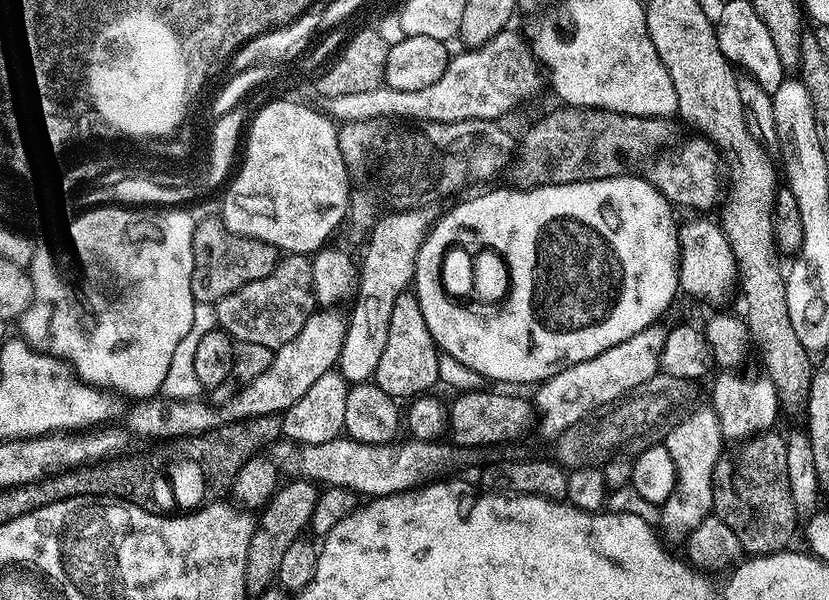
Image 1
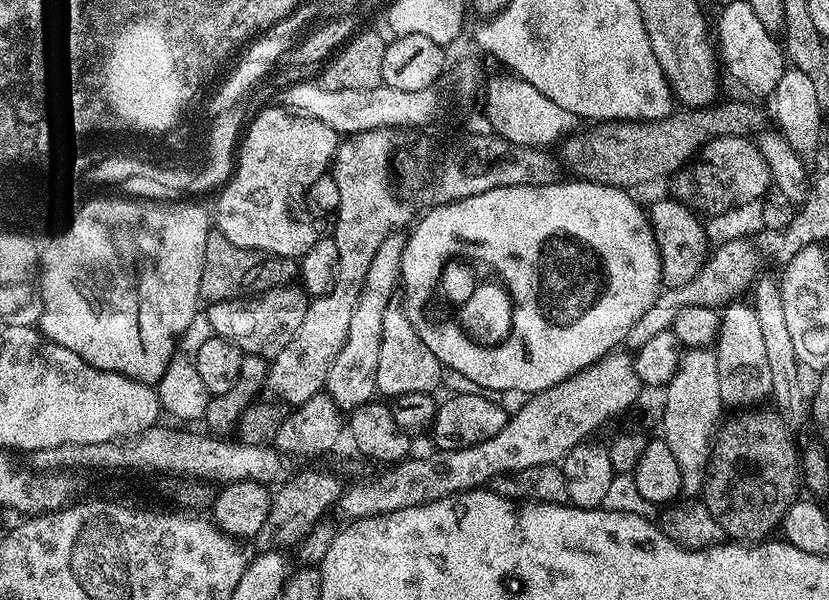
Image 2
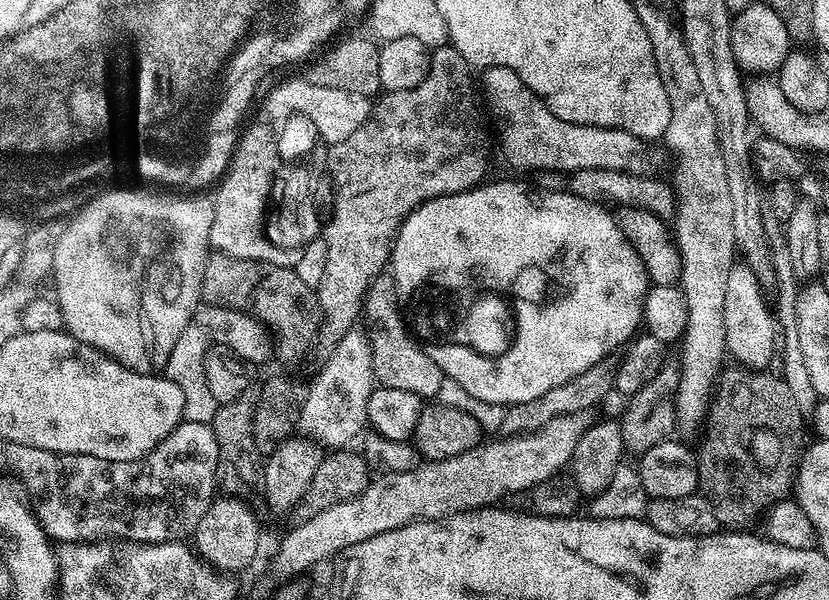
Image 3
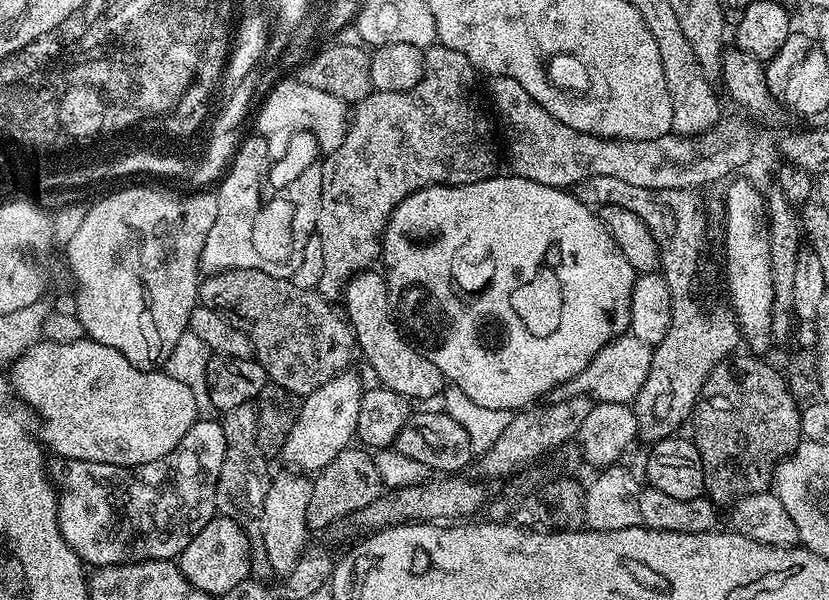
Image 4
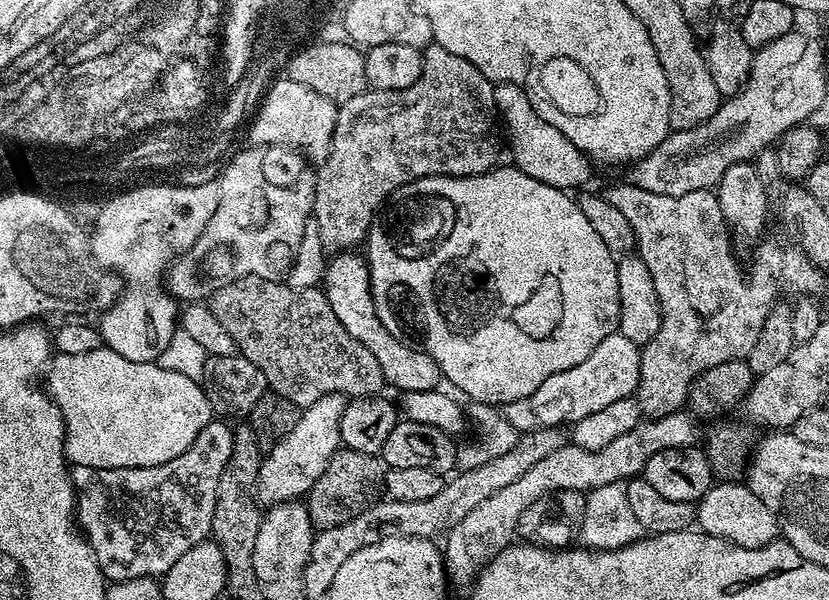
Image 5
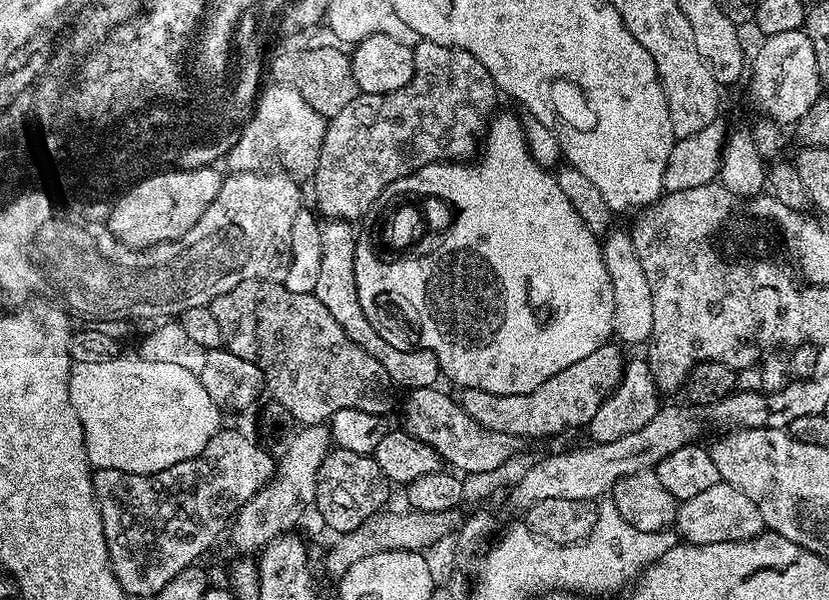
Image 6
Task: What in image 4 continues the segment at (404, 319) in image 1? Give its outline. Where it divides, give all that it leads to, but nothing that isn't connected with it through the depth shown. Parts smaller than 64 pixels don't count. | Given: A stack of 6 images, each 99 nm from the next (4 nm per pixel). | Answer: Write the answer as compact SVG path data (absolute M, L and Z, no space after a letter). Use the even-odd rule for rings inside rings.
M365 270L351 277L342 293L343 311L356 336L356 347L368 359L372 372L383 387L408 397L409 401L432 400L446 387L444 375L426 358L419 347L402 331L388 307L388 282L376 270Z

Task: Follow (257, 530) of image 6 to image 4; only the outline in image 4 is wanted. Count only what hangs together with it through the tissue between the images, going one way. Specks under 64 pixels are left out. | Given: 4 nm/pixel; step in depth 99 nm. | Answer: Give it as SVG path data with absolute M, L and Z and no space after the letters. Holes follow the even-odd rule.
M340 372L334 378L330 378L330 382L318 386L318 390L303 397L300 413L285 440L282 453L282 460L285 460L288 466L304 474L315 474L330 462L334 462L337 454L353 443L362 395L360 380L354 372Z

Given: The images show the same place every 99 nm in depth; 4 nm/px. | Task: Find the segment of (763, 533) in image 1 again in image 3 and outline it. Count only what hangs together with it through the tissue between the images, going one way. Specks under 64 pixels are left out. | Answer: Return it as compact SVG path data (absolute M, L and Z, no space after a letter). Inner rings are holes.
M743 366L725 367L721 371L720 379L713 391L712 403L708 405L708 414L704 417L702 425L704 437L700 440L700 452L698 448L698 451L695 453L696 469L700 475L698 492L699 495L706 498L706 502L710 502L710 510L714 510L714 518L716 519L717 525L724 530L751 529L753 527L751 524L756 519L759 521L767 513L768 509L776 505L779 500L789 499L794 492L796 469L800 467L800 458L806 447L806 439L804 440L806 419L798 414L798 409L794 406L793 395L790 394L790 387L784 381L783 375L776 374L776 376L771 376L770 373L771 371L768 370L753 370Z

